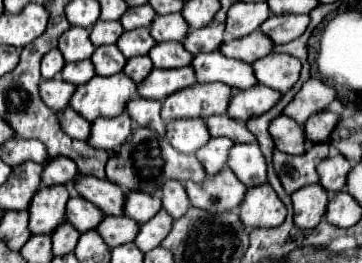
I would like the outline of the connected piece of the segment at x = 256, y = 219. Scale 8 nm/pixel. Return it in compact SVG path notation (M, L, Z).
M271 185L249 187L243 205L239 205L239 217L245 227L277 227L285 215L287 209Z

